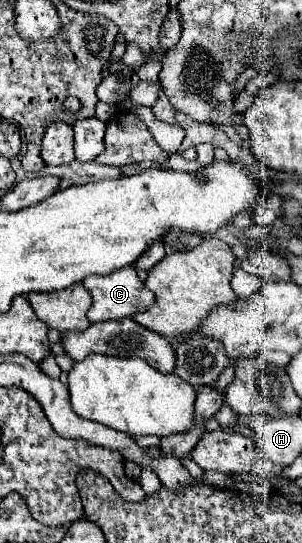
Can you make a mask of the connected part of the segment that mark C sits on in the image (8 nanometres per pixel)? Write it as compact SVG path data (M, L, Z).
M133 267L115 269L115 273L107 273L107 275L85 277L83 287L89 291L89 295L93 299L93 305L87 311L87 317L89 317L91 323L133 317L135 313L149 309L155 303L155 295L143 285L143 281L137 277L137 271Z

